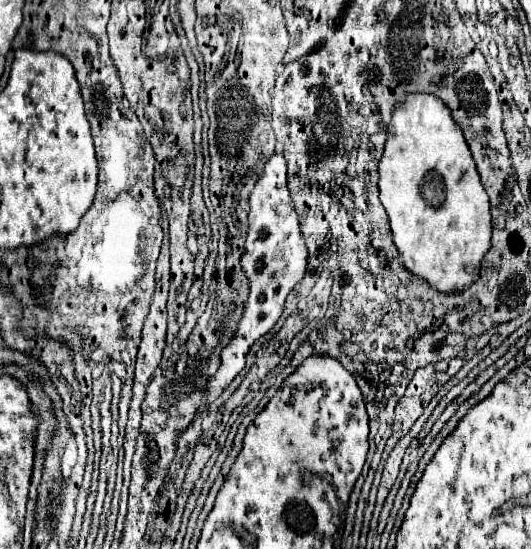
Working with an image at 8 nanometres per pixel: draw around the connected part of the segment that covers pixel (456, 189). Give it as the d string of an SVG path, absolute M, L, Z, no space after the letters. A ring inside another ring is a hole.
M413 93L393 107L383 155L379 159L379 193L381 205L391 221L395 247L407 271L425 279L441 293L461 291L477 279L479 263L491 241L489 197L481 185L463 131L441 99L427 93Z

